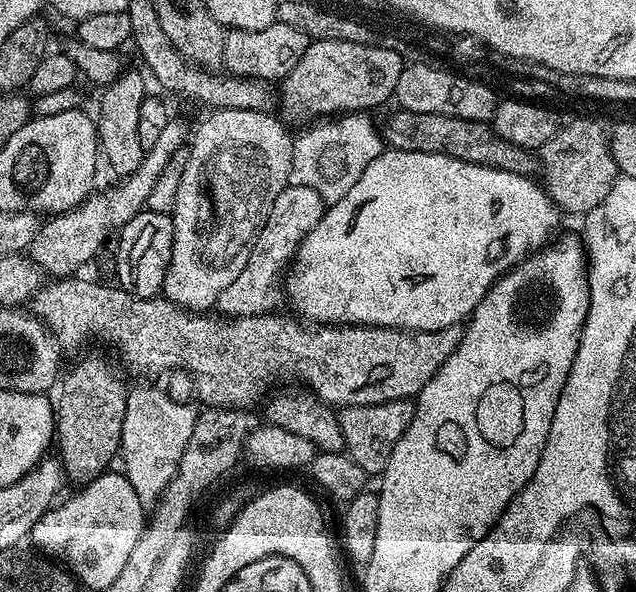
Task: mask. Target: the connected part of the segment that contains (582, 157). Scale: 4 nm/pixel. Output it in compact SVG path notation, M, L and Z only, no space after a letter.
M579 118L568 126L567 123L560 125L558 132L537 151L537 157L543 174L541 185L564 215L585 216L597 208L597 204L609 196L609 188L613 188L615 179L620 177L608 131L587 118Z

